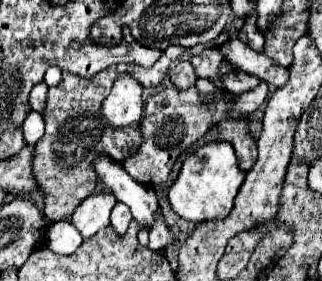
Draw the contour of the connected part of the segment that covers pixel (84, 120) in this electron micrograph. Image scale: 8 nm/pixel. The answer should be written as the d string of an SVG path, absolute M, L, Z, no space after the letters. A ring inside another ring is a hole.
M170 46L162 52L158 62L154 62L154 66L150 66L150 68L116 64L116 66L96 74L93 81L82 80L81 77L70 74L70 72L62 72L61 82L57 86L50 87L47 93L46 110L42 113L45 132L34 146L34 174L36 174L40 190L46 194L44 212L52 222L70 218L74 208L94 192L98 178L92 170L92 160L96 154L108 154L110 158L122 162L126 158L126 154L130 154L130 150L134 152L140 146L138 142L142 142L138 124L132 124L130 128L112 128L100 114L100 104L110 94L114 78L118 78L118 74L134 74L134 78L138 78L142 88L160 86L168 74L168 70L182 56L188 56L188 48ZM62 138L72 138L72 140L56 142ZM74 138L78 138L78 140L74 140Z

